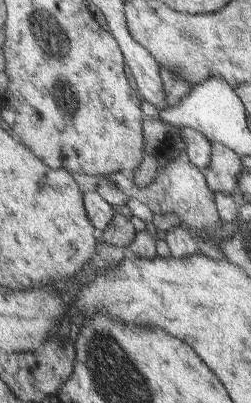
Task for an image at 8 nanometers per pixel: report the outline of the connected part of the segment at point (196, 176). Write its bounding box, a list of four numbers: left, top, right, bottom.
[108,152,220,241]

